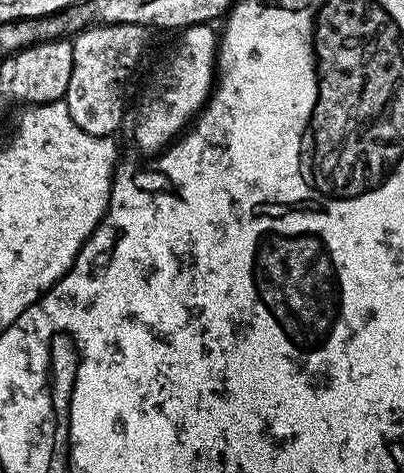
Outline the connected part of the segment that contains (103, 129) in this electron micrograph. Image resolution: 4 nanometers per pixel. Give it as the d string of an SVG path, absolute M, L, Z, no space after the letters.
M97 23L79 31L71 40L74 49L74 69L70 69L70 85L66 85L64 103L70 109L70 117L78 129L97 137L112 137L120 126L125 126L126 111L124 106L128 103L128 82L148 47L149 28L129 23Z

